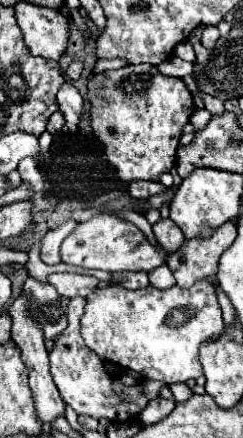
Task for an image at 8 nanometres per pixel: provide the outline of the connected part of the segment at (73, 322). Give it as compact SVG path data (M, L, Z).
M80 296L70 300L68 328L54 338L50 350L50 374L54 378L54 384L58 386L62 400L78 414L88 414L92 418L108 418L110 422L134 420L138 412L148 404L148 398L140 386L124 386L118 378L112 378L104 370L102 360L96 356L96 352L86 346L80 334L80 316L84 314L84 302L86 298Z

